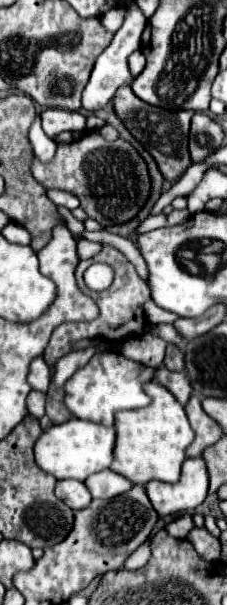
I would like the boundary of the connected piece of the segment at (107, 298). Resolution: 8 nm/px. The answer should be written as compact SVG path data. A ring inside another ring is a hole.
M104 245L102 253L98 253L96 257L92 259L86 259L86 261L80 261L78 267L76 267L76 281L78 281L78 287L84 295L88 295L90 299L94 299L94 303L98 305L100 309L100 315L92 321L80 321L80 323L64 323L60 325L58 329L54 329L52 337L50 337L50 343L44 351L44 361L48 363L48 367L54 367L54 363L68 355L70 351L74 351L74 343L82 341L82 339L94 339L94 337L106 337L106 339L124 339L124 337L130 337L130 335L142 335L148 327L148 319L144 315L144 303L150 299L150 287L144 279L140 279L140 275L136 273L134 265L128 263L128 259L114 247L108 247ZM92 263L106 263L114 269L114 283L102 291L102 293L94 293L90 291L86 285L84 285L84 279L82 279L82 273L92 265Z

